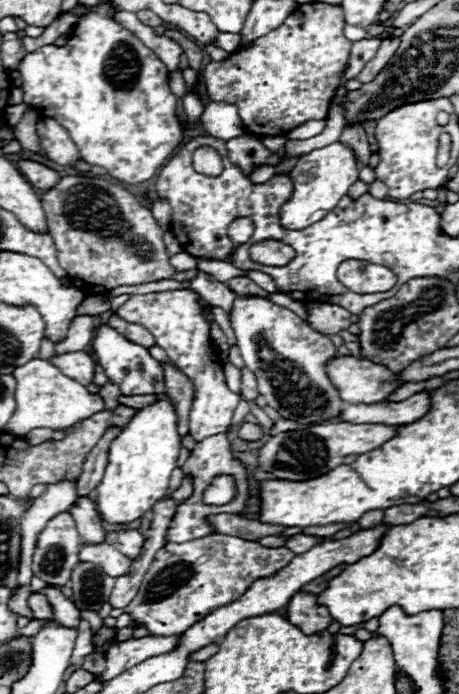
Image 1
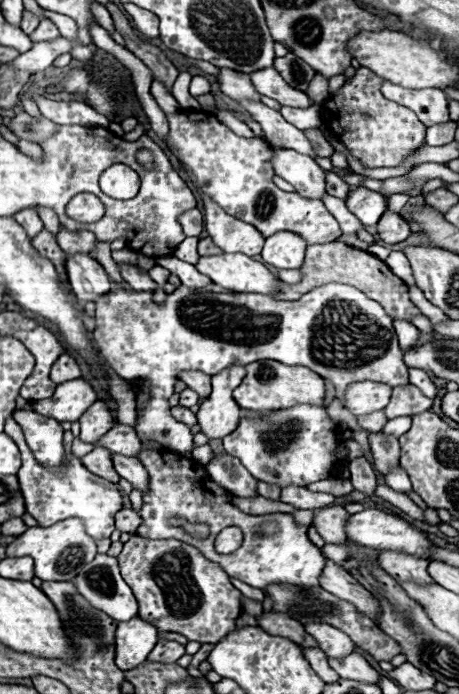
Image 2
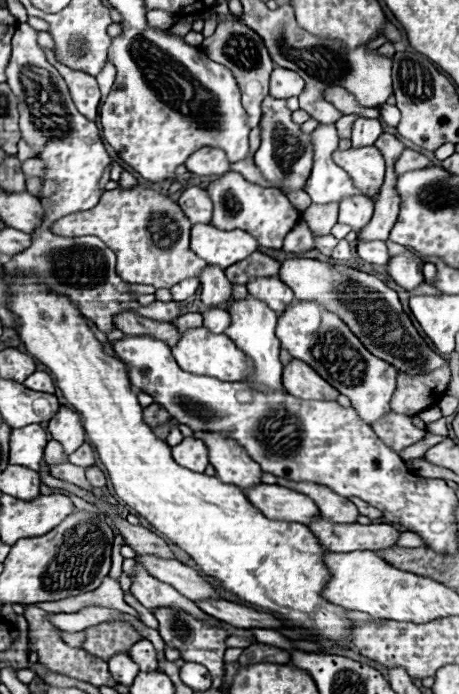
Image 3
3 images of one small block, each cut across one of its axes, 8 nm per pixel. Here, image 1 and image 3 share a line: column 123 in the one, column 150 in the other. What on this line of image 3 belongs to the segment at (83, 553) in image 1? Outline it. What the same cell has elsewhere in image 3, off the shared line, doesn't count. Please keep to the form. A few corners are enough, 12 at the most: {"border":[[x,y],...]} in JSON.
{"border":[[136,554],[150,576],[194,602],[220,598],[196,570],[178,560]]}

